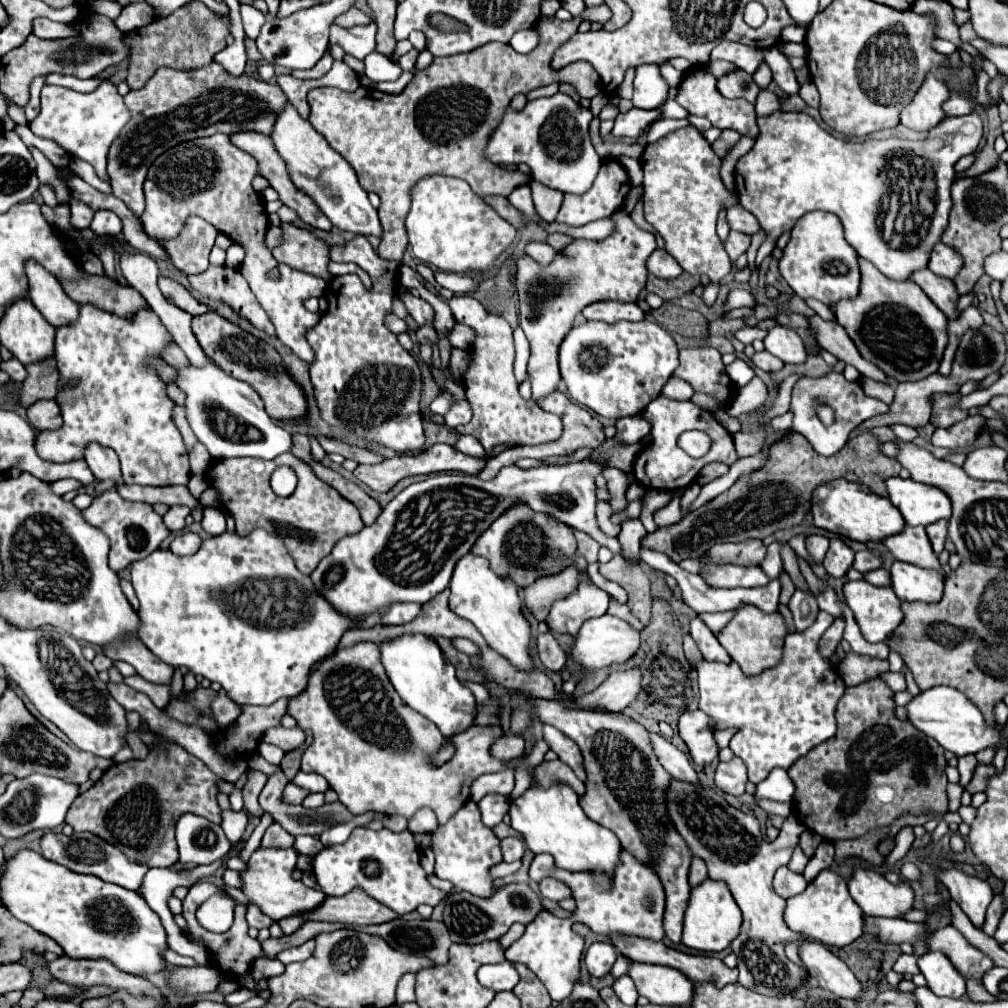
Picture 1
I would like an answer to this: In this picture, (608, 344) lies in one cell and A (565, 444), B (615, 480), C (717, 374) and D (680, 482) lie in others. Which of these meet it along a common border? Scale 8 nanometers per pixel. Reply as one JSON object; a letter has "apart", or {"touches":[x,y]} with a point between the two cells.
{"A":{"touches":[580,403]},"B":"apart","C":{"touches":[678,362]},"D":{"touches":[650,402]}}

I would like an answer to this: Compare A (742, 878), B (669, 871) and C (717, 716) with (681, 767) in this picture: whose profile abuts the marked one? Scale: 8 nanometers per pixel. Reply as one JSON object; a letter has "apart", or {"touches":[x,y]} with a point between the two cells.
{"A":{"touches":[687,782]},"B":{"touches":[658,757]},"C":"apart"}

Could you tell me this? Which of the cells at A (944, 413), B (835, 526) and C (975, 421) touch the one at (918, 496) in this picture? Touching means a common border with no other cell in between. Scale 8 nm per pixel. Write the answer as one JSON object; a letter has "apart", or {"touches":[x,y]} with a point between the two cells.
{"A":"apart","B":{"touches":[897,509]},"C":"apart"}

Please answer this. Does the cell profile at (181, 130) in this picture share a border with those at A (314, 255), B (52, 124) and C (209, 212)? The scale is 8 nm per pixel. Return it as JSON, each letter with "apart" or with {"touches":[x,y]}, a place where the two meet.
{"A":"apart","B":{"touches":[117,138]},"C":{"touches":[167,150]}}

